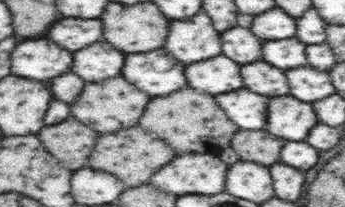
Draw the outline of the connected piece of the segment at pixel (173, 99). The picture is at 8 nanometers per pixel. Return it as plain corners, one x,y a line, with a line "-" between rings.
193,88
177,90
165,98
153,98
145,108
139,126
147,132
155,132
161,140
165,140
175,152
189,154
189,152
219,152
221,148
229,146
231,138
239,130
219,108
215,96
201,94

